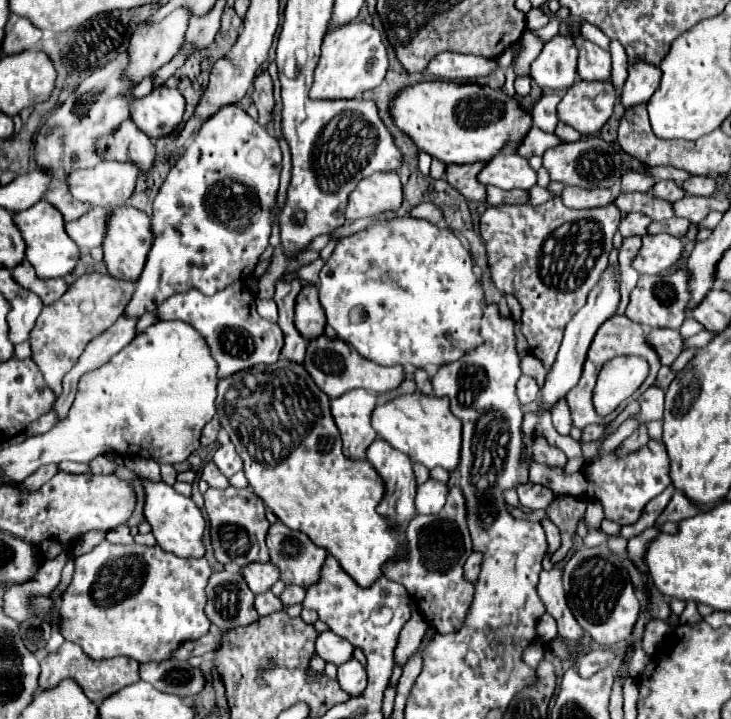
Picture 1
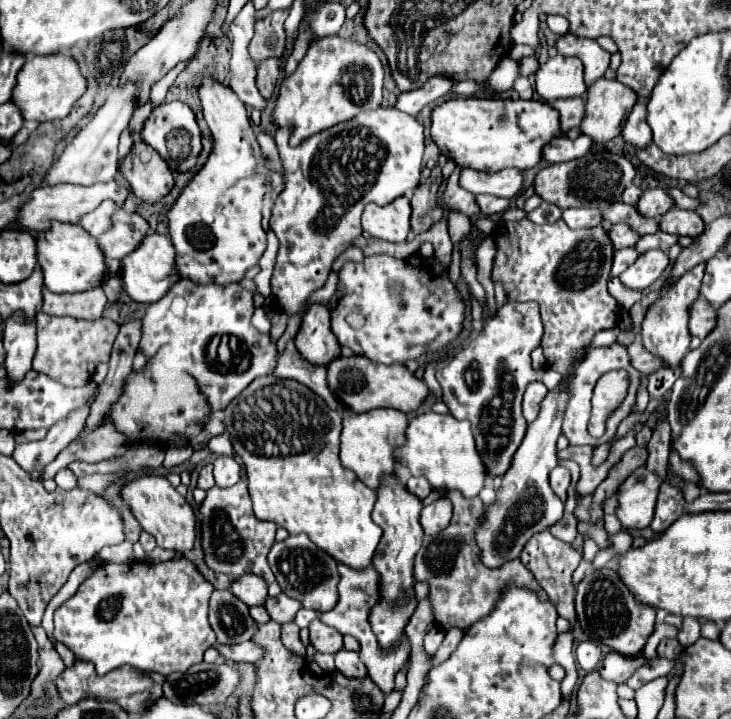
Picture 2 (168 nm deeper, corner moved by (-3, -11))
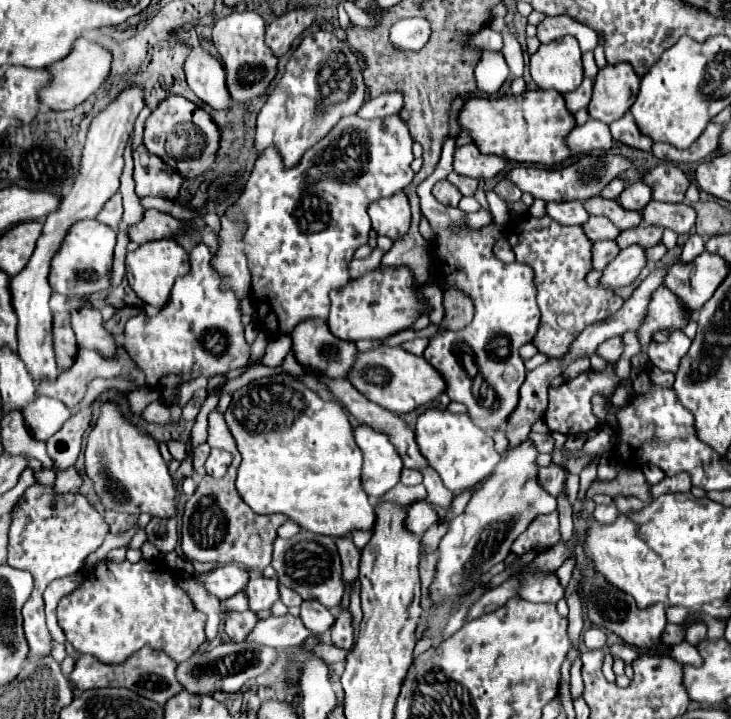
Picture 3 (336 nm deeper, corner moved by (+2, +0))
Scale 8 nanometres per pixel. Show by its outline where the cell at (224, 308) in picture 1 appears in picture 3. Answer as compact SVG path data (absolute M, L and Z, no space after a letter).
M202 242L190 252L188 274L176 278L168 302L154 316L148 316L146 312L138 312L126 322L122 346L130 354L134 364L144 372L146 386L150 388L156 388L156 390L178 388L184 382L196 380L198 374L212 378L216 374L226 374L230 370L236 370L248 364L250 344L244 340L244 324L240 320L240 298L230 288L220 286L222 276L212 266L208 252L210 252L208 246Z

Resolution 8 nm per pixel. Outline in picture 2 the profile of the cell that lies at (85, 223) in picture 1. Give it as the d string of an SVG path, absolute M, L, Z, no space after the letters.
M117 211L115 213L115 225L103 233L97 241L99 247L105 251L107 259L123 259L131 251L135 251L145 239L145 235L151 231L149 223L137 215L137 213L127 213L127 211Z

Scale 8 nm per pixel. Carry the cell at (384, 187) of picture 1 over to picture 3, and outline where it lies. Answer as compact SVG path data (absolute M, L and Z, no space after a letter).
M398 192L390 198L380 198L368 206L368 216L372 218L372 228L378 234L396 240L410 228L408 198L404 196L404 192Z

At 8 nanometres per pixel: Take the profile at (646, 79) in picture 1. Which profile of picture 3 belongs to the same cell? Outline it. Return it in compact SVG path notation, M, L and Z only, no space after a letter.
M626 112L620 120L612 122L612 124L610 124L610 132L612 132L614 140L620 140L620 142L626 144L626 146L632 146L632 148L650 152L652 140L638 130L638 126L636 126L636 122L634 122L634 116L632 116L630 112Z

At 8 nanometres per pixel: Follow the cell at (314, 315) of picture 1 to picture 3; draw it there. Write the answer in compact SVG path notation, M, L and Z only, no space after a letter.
M318 318L302 320L298 328L290 332L294 356L314 372L324 372L324 376L346 378L352 366L352 356L356 356L354 342L340 340L332 336L328 324Z

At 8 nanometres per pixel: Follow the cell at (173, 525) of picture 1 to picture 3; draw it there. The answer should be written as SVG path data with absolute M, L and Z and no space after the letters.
M104 404L100 410L100 416L96 424L92 426L86 442L86 474L94 480L96 494L100 496L102 504L114 512L126 512L126 514L150 514L156 518L172 518L176 516L176 486L172 476L168 474L168 466L160 456L158 444L144 432L136 430L132 424L126 422L126 418L116 410L114 404Z

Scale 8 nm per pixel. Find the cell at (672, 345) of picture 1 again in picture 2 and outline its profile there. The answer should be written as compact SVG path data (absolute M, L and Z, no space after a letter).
M639 337L627 347L627 351L629 351L629 357L631 357L633 367L635 367L639 373L653 373L653 371L657 371L659 367L665 367L661 359L657 359L655 355L649 355L649 353L645 351L643 343L639 341Z

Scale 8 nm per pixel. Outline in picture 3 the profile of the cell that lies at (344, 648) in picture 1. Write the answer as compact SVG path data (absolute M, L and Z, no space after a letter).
M316 600L314 602L302 602L300 620L304 622L304 626L310 632L314 632L318 636L326 634L332 628L332 624L336 622L334 614L328 608L324 608L320 602L316 602Z

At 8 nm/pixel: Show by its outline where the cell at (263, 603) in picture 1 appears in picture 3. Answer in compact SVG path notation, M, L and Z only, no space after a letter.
M240 592L240 594L232 596L232 598L228 598L226 606L232 608L232 610L240 610L240 612L248 610L248 596L246 596L246 592Z

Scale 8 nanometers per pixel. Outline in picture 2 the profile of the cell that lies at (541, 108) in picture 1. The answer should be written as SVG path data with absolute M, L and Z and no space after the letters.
M573 97L573 99L557 99L553 107L561 113L561 129L567 133L571 127L579 127L581 119L585 117L585 99Z

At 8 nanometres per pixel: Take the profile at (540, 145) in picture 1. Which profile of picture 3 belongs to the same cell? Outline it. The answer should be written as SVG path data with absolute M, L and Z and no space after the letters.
M588 120L582 126L574 126L566 138L566 146L578 152L592 152L592 150L608 150L612 148L612 134L604 122Z

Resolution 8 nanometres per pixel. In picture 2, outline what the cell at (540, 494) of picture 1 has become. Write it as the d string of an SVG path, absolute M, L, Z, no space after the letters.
M553 389L547 393L545 401L541 403L541 413L527 427L525 439L517 453L513 455L509 471L503 475L503 483L497 489L497 497L493 505L485 509L485 515L475 529L475 541L481 551L481 563L485 567L501 567L507 561L513 561L523 551L525 543L535 535L551 525L555 525L563 517L563 503L557 499L549 485L549 473L557 467L557 437L561 435L561 419L567 407L569 395L565 391Z

